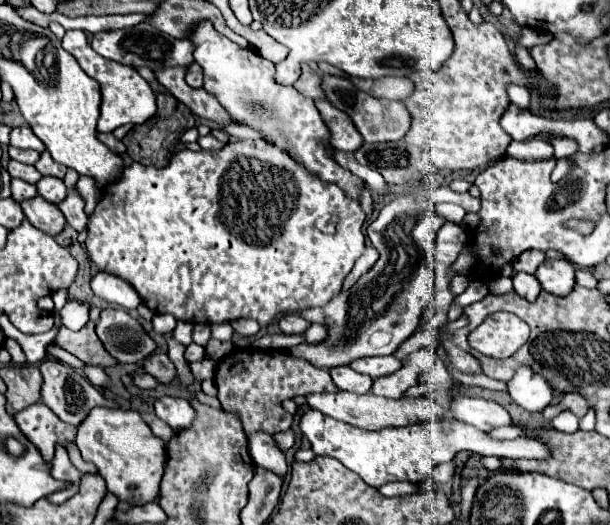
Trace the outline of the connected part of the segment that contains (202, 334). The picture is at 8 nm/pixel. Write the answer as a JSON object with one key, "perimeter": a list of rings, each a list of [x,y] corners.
{"perimeter":[[[194,324],[192,339],[193,342],[206,346],[208,340],[211,338],[211,328],[208,324]]]}

